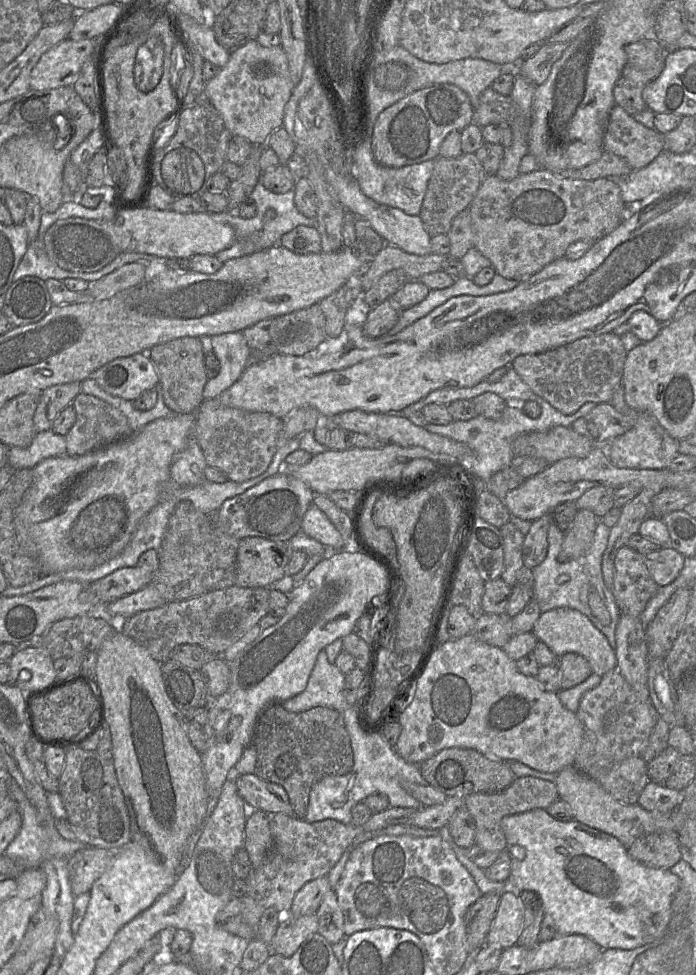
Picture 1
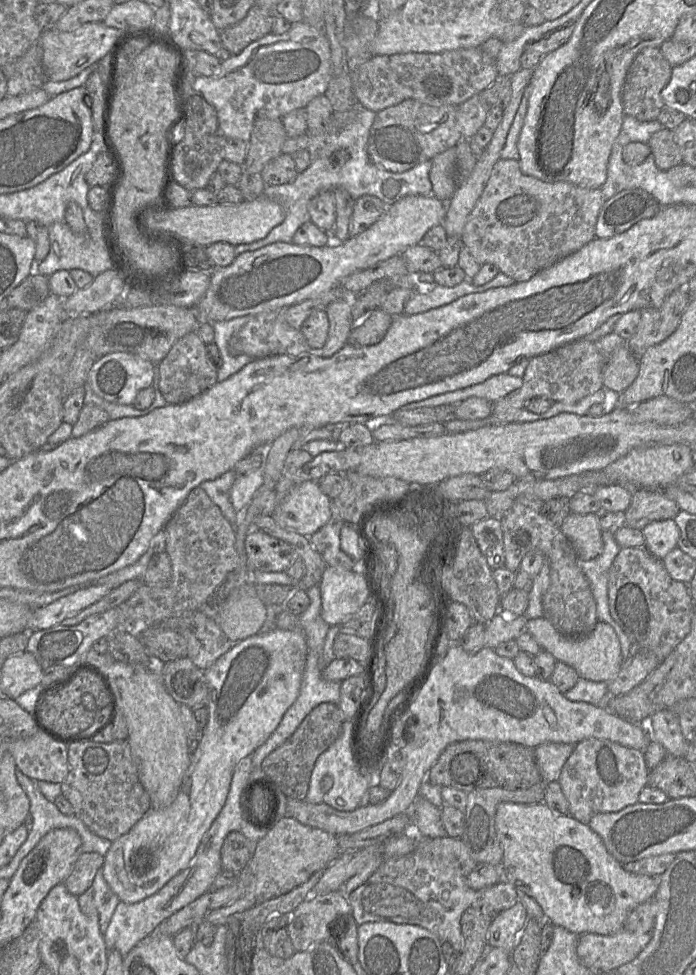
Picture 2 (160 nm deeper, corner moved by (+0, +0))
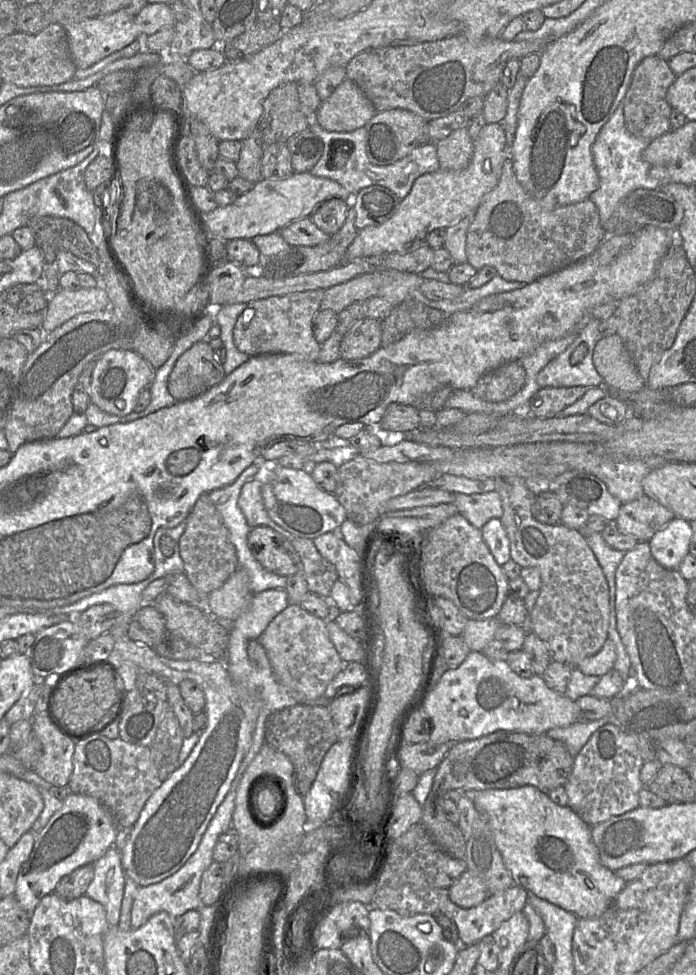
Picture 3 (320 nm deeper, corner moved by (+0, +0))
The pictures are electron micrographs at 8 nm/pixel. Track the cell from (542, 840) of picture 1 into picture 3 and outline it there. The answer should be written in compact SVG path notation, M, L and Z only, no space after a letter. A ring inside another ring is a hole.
M533 786L509 789L487 789L471 793L478 812L486 816L494 840L502 855L514 884L523 887L578 918L592 919L602 915L627 882L605 867L591 836L591 826L568 806L555 804L548 796Z

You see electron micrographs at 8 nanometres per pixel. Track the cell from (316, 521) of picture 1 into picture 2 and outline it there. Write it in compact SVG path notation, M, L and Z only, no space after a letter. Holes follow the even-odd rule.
M304 481L292 488L271 516L282 527L304 536L311 536L330 520L331 499L322 492L317 481Z

